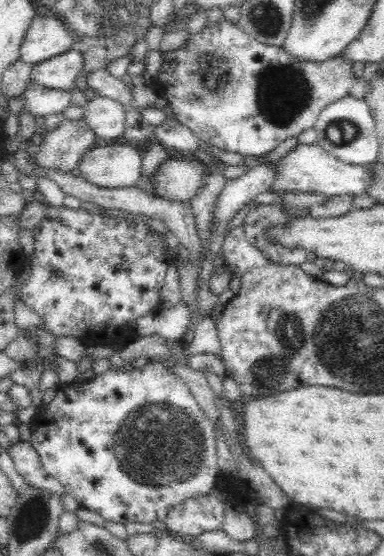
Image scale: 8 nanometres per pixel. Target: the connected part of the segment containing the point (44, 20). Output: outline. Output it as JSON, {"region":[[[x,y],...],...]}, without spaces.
{"region":[[[37,16],[31,21],[20,48],[20,59],[30,65],[72,49],[73,37],[56,16]]]}

